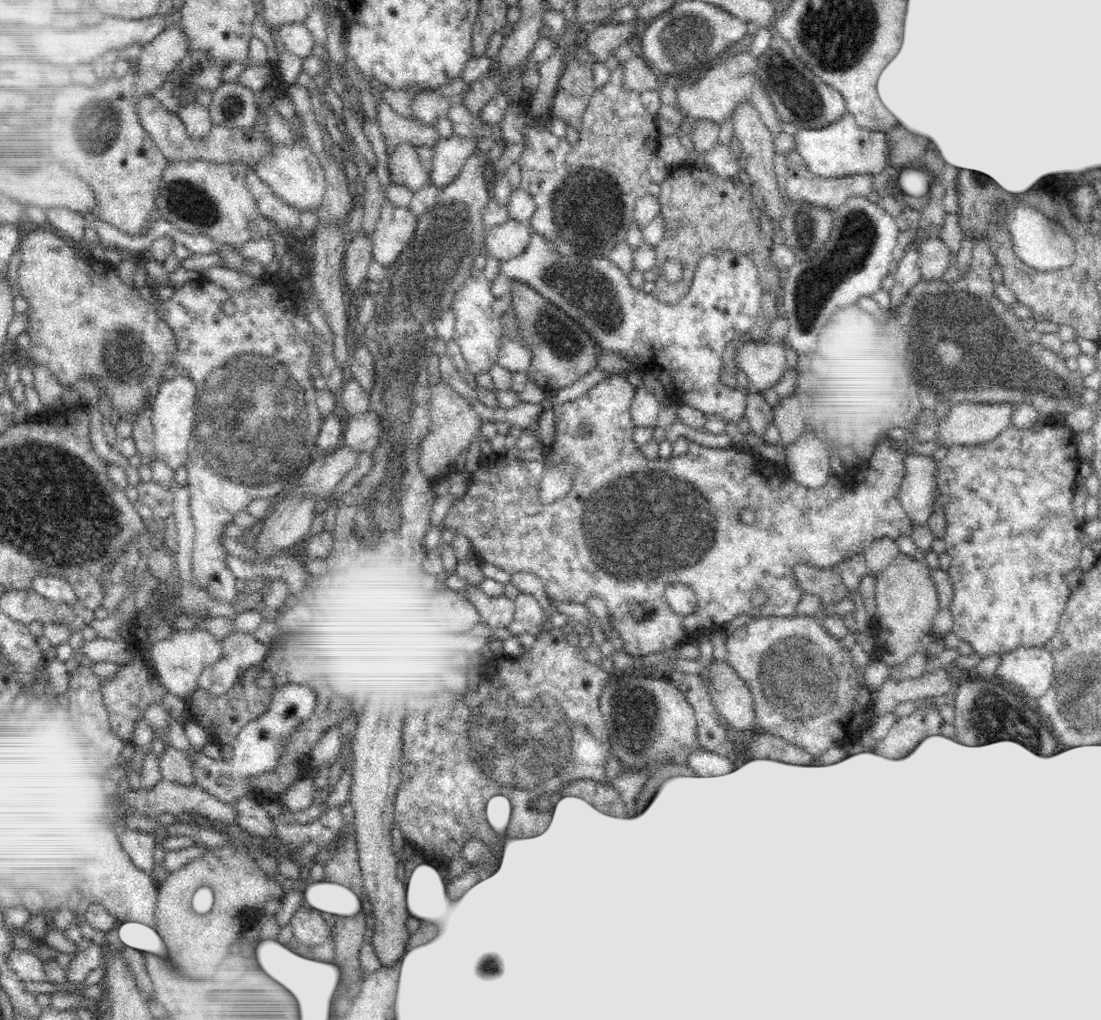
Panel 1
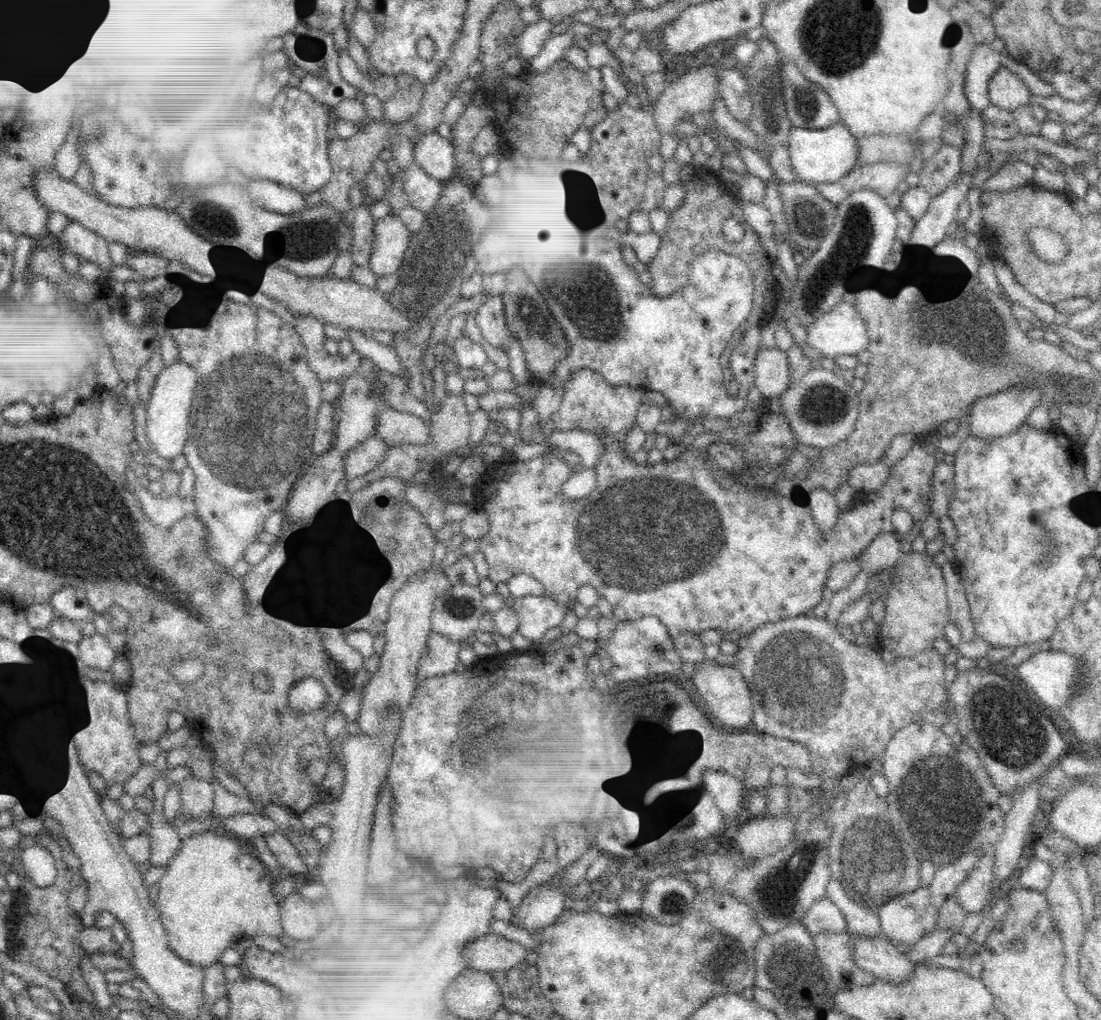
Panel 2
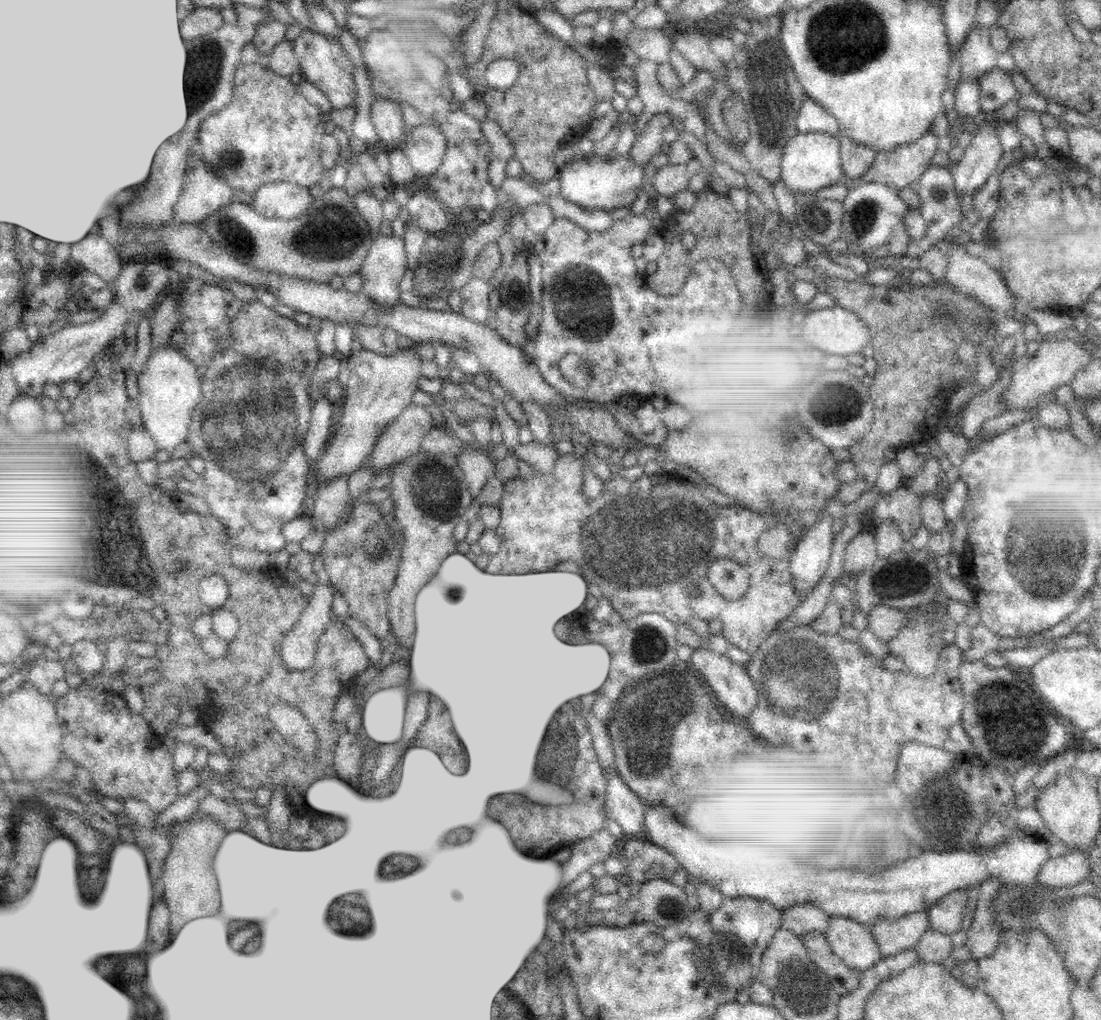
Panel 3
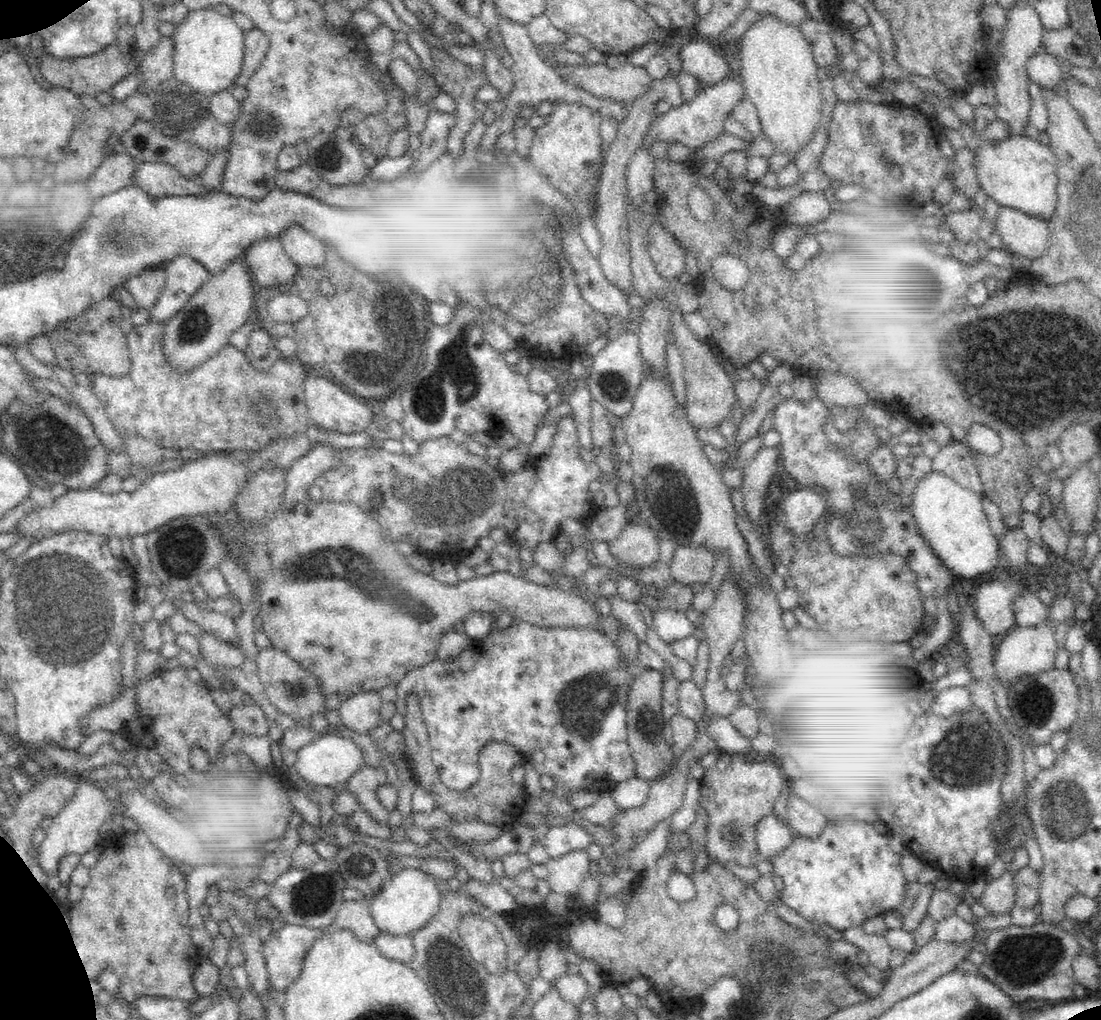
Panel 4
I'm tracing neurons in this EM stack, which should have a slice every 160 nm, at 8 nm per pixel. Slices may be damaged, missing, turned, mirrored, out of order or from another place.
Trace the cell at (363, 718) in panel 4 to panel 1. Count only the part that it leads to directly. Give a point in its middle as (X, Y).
(764, 363)

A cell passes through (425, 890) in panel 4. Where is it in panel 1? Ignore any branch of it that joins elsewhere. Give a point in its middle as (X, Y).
(841, 150)

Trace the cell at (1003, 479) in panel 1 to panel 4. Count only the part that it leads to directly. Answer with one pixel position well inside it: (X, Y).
(61, 616)

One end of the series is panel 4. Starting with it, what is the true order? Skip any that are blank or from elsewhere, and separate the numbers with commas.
4, 3, 2, 1

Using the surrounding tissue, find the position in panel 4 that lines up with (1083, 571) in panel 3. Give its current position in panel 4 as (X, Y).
(22, 597)

